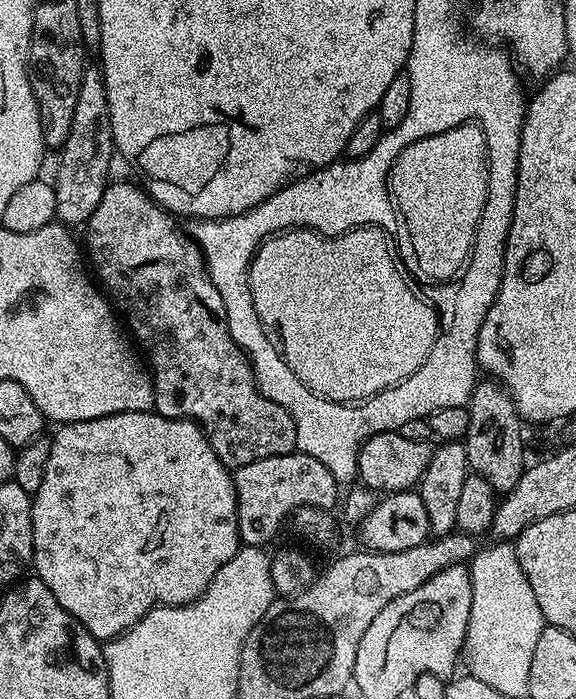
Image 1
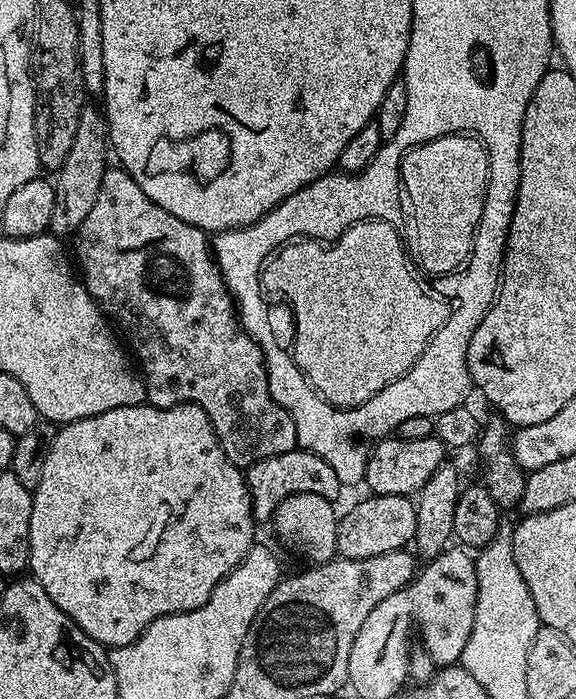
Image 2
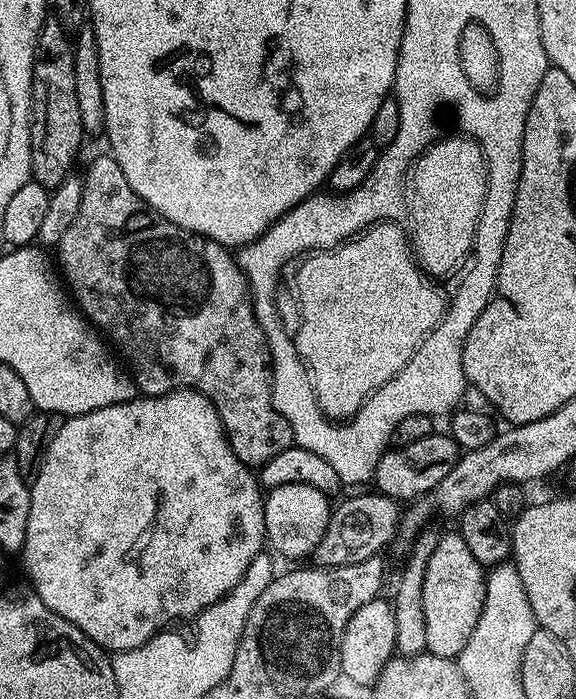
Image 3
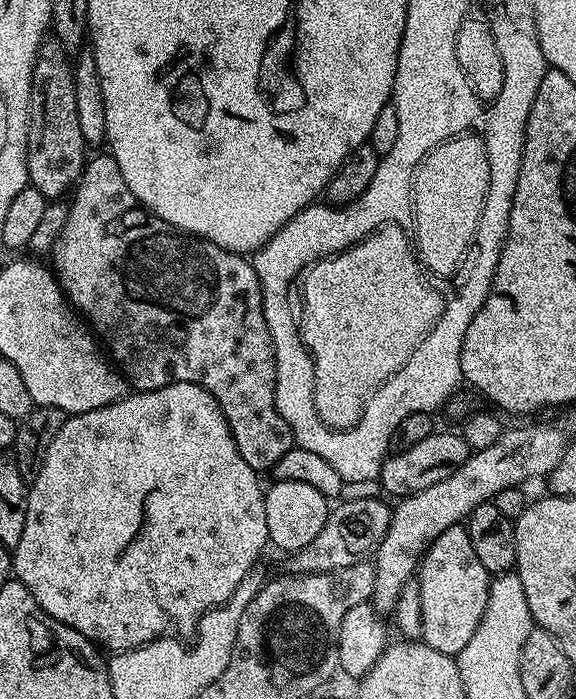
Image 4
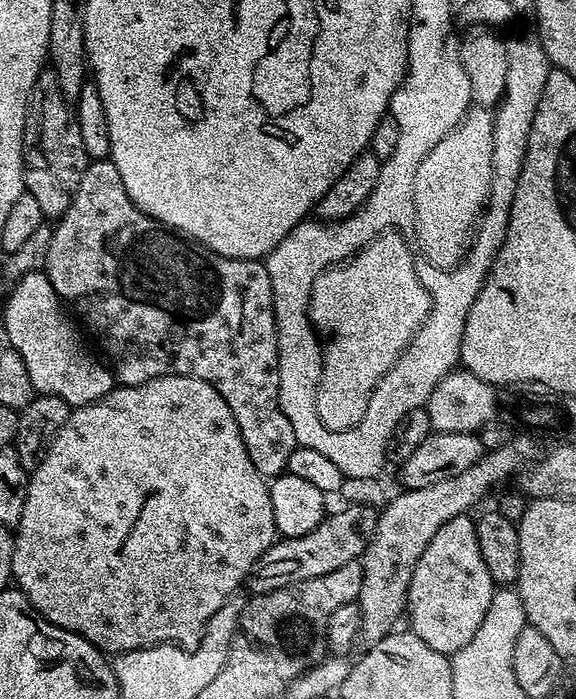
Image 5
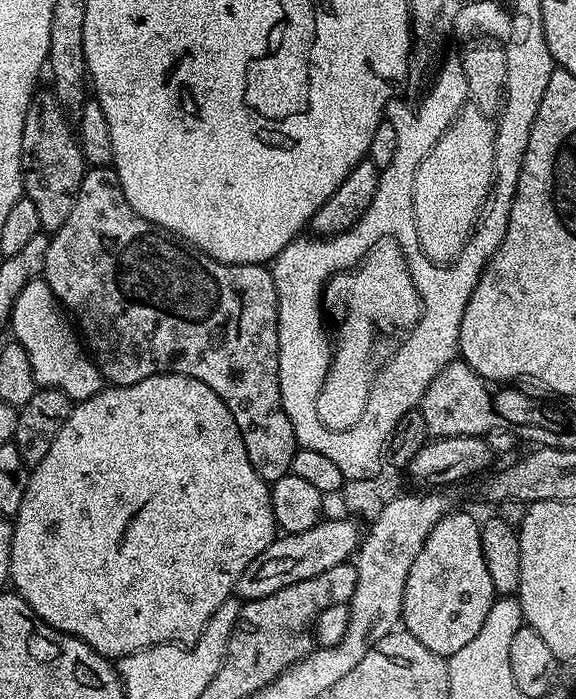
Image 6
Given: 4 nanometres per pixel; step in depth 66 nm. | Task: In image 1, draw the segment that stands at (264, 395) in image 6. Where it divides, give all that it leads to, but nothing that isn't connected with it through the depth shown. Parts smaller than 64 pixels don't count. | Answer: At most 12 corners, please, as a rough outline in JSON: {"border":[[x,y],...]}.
{"border":[[112,182],[82,236],[154,411],[230,470],[297,451],[187,231]]}

